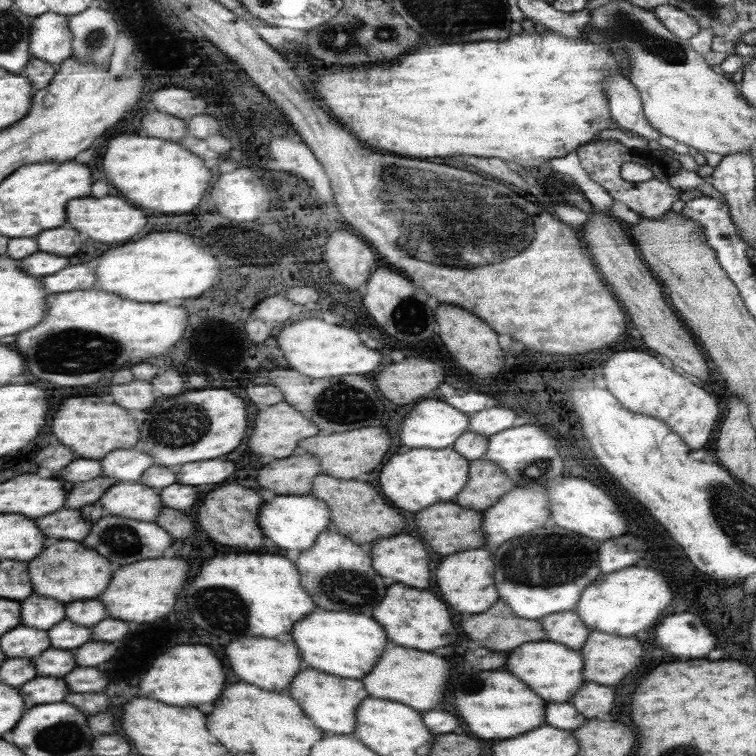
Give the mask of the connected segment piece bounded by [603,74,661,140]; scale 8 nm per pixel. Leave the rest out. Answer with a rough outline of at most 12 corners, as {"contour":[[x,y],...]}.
{"contour":[[626,76],[603,86],[617,126],[647,140],[661,134],[646,118],[640,91]]}

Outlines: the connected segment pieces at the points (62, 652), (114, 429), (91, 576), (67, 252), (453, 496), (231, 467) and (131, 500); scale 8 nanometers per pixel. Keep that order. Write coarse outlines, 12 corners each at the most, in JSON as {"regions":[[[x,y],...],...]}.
{"regions":[[[48,647],[32,662],[39,676],[64,677],[74,650]],[[100,396],[64,400],[52,434],[99,461],[134,448],[138,424]],[[75,540],[25,562],[33,592],[98,599],[116,564]],[[54,228],[36,238],[42,252],[72,256],[84,236]],[[452,447],[412,448],[384,464],[396,508],[454,502],[469,482]],[[200,460],[178,466],[180,484],[220,484],[236,464]],[[117,481],[100,504],[106,515],[155,522],[159,490]]]}

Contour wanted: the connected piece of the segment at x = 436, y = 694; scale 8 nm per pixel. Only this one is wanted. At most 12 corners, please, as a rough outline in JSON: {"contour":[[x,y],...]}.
{"contour":[[394,646],[364,678],[418,710],[446,702],[452,664]]}

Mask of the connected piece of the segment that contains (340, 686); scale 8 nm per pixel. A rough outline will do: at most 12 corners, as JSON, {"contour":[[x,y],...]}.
{"contour":[[302,668],[290,688],[330,734],[354,734],[360,680]]}

